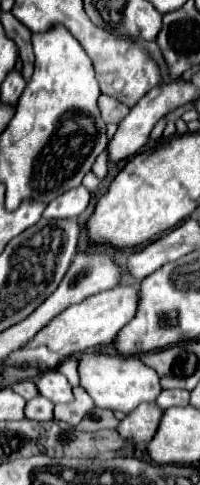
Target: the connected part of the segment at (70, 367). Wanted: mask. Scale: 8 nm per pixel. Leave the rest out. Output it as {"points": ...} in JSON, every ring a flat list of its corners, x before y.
{"points":[[73,356,67,358,57,370,59,370,61,374,67,376,67,380,69,380,71,386,79,386,79,380,77,380,77,360,75,360]]}

